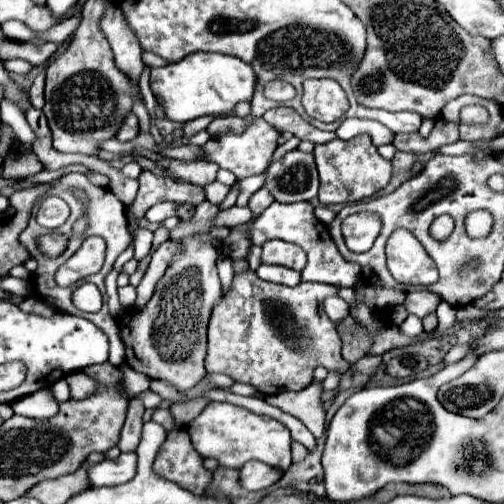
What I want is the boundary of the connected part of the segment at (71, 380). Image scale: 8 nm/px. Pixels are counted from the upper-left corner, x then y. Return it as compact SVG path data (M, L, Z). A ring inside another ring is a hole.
M72 372L70 376L66 376L66 382L70 386L72 398L78 398L78 400L92 396L98 390L98 382L94 378L86 376L84 372Z

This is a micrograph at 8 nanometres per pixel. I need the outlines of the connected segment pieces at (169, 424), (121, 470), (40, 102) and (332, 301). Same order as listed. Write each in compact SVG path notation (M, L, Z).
M164 408L154 410L152 420L154 420L154 422L158 422L158 424L162 424L166 430L172 430L172 428L174 428L174 416L172 416L172 412L170 412L170 410L164 410Z
M120 454L116 460L102 460L98 464L90 464L88 460L82 464L88 474L90 486L118 486L130 480L136 472L136 454Z
M38 74L34 78L34 84L30 88L30 102L32 102L34 108L44 106L44 74Z
M328 296L324 300L324 308L326 308L326 314L330 316L330 320L342 320L348 316L348 302L342 300L340 296Z

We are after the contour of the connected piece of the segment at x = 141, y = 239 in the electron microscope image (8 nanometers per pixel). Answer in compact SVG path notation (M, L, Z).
M141 227L135 232L134 258L137 261L142 260L149 254L152 247L153 236L153 232Z

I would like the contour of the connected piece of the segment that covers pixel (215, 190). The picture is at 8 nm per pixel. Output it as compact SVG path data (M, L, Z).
M214 181L204 187L206 199L215 205L221 204L227 197L230 187Z

